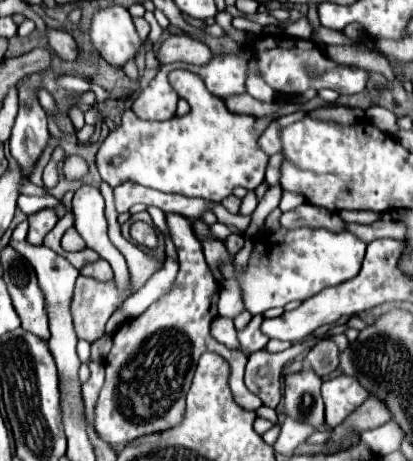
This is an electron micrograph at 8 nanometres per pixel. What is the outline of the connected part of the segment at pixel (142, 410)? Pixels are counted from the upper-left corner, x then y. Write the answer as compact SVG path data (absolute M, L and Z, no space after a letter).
M181 214L165 216L171 240L179 254L179 274L173 290L165 294L165 298L151 304L141 316L127 320L113 334L113 348L105 360L105 384L95 406L95 430L99 438L109 444L127 442L177 426L181 422L181 408L185 414L185 394L191 386L195 364L203 352L215 352L227 360L231 370L231 394L241 408L257 410L261 406L261 400L243 384L247 356L229 350L209 334L209 324L215 318L219 284L205 262L191 220Z

